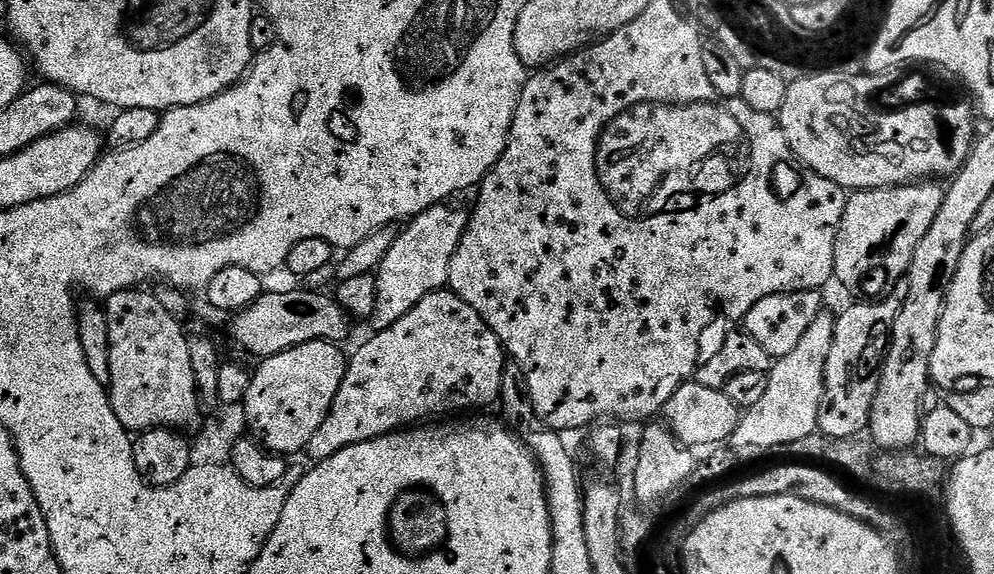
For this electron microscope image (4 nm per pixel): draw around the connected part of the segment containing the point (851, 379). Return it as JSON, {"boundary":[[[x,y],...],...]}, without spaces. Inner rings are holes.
{"boundary":[[[852,302],[844,313],[836,316],[834,342],[824,370],[824,393],[818,406],[817,429],[825,436],[856,438],[868,427],[874,394],[878,390],[875,374],[884,363],[893,313],[884,302]]]}

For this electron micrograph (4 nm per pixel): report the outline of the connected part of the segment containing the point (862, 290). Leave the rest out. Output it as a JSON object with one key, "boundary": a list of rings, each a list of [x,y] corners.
{"boundary":[[[916,182],[897,184],[895,188],[865,188],[856,190],[845,199],[844,213],[840,225],[836,228],[834,242],[834,276],[841,280],[856,298],[880,298],[891,284],[905,279],[908,267],[914,256],[914,250],[922,234],[930,228],[934,214],[938,212],[946,191],[945,185]]]}

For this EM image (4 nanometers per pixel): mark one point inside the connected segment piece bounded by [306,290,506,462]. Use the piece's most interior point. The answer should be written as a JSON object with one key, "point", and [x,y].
{"point":[441,358]}

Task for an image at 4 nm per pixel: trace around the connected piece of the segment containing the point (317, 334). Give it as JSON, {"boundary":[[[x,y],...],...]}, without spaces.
{"boundary":[[[300,290],[300,292],[265,291],[249,308],[231,317],[232,336],[255,358],[282,354],[294,346],[306,342],[326,340],[344,342],[348,336],[350,317],[344,307],[324,292]]]}

